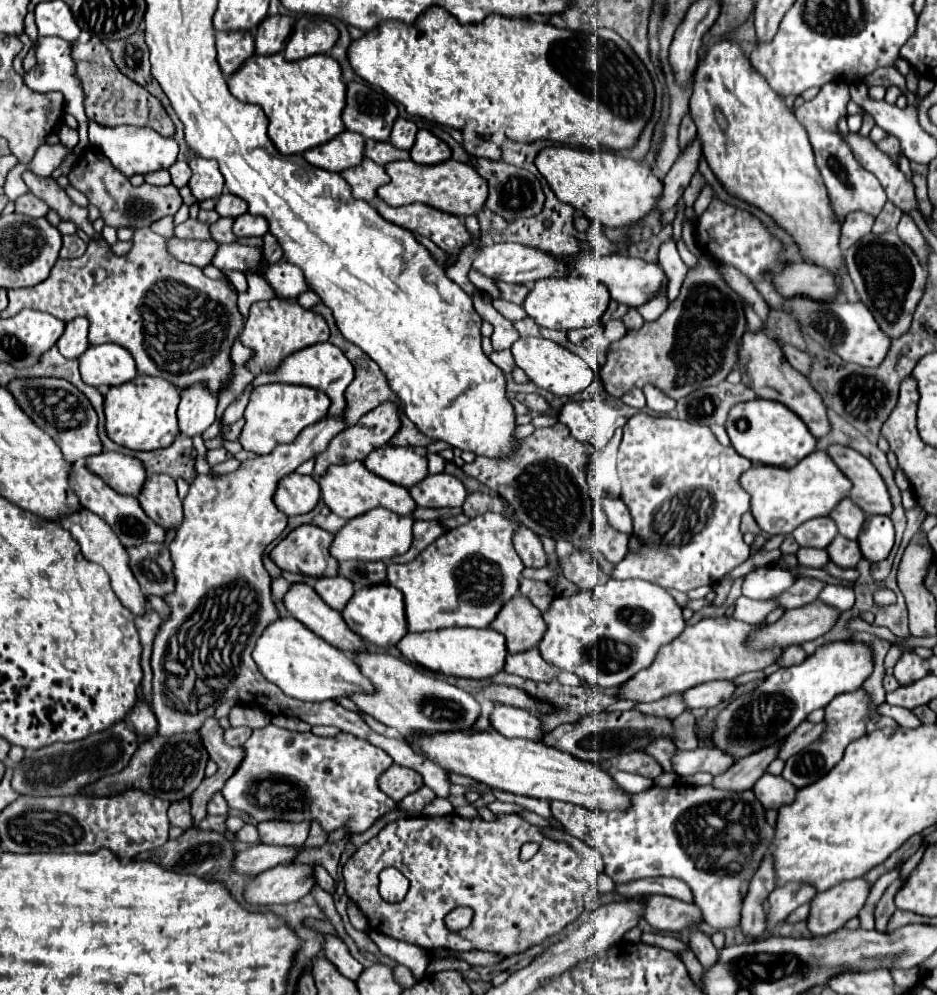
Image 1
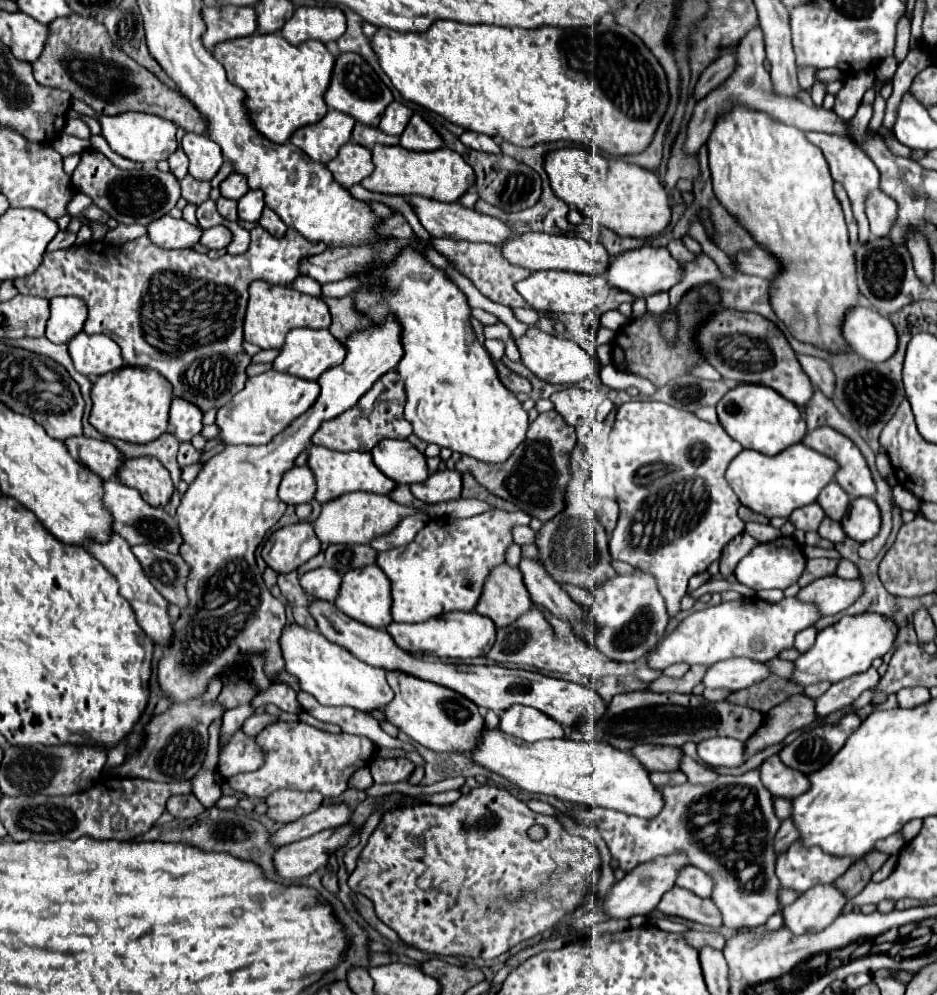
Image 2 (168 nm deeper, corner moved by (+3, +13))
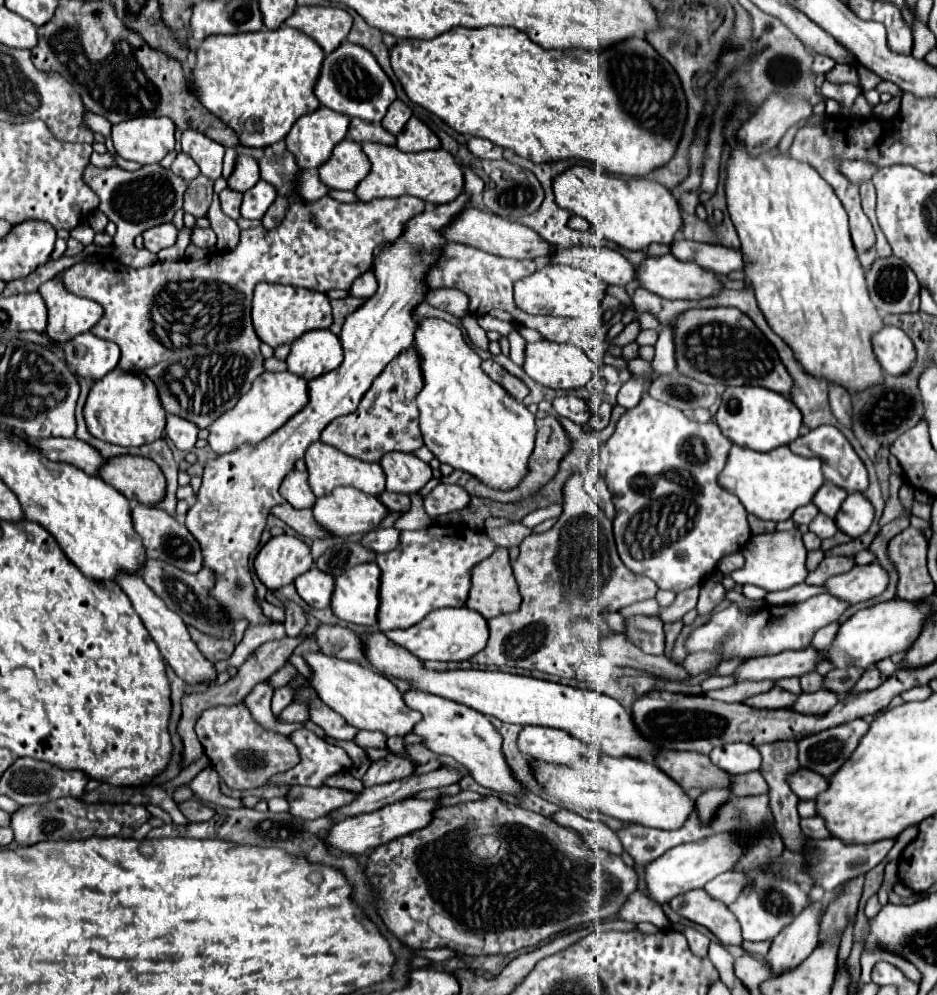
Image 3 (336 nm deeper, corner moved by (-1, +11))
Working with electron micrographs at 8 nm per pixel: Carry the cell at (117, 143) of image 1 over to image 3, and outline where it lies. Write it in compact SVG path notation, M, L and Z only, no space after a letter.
M140 116L112 126L118 156L140 164L156 164L174 150L174 122L170 118Z

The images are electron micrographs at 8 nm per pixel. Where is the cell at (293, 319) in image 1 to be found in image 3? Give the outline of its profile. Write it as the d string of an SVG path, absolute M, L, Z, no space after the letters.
M258 284L252 300L252 322L258 338L268 346L276 348L280 344L294 342L298 336L302 336L308 330L330 328L332 324L330 300L326 294L308 288L282 286L282 284Z

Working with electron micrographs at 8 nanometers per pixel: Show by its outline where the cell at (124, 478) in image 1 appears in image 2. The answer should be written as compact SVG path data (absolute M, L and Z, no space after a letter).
M80 436L80 438L70 438L64 444L76 462L90 468L102 480L116 476L116 472L124 462L124 454L112 442L106 440Z

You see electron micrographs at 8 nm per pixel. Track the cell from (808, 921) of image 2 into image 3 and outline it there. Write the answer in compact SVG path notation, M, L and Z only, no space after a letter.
M814 902L772 940L772 946L766 954L766 962L770 964L774 974L784 974L788 970L798 968L818 946L820 908L822 904Z

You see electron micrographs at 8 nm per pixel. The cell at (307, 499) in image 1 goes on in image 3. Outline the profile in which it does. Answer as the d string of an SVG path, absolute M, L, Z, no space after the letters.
M292 470L282 486L280 486L280 494L294 506L294 508L312 508L316 502L316 496L312 494L310 486L308 486L308 474L306 472L298 472Z

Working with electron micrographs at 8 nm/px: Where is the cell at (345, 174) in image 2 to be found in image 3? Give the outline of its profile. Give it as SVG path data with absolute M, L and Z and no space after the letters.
M344 138L334 150L328 162L318 168L320 180L328 188L354 190L360 180L370 172L370 160L362 152L360 144L352 138Z

